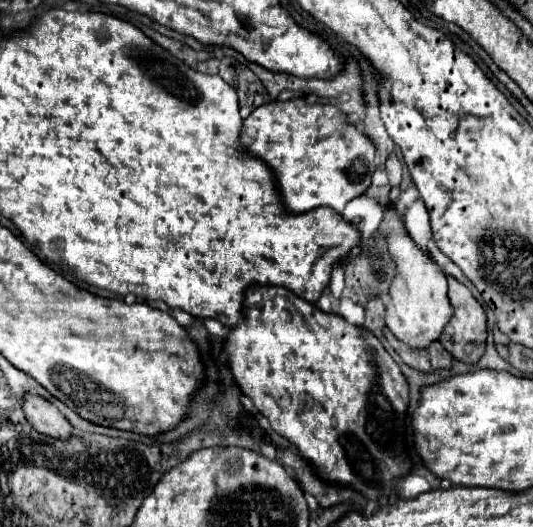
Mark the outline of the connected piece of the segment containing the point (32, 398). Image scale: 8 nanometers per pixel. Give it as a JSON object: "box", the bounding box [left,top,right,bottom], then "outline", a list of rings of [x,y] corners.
{"box":[23,393,71,439],"outline":[[[25,393],[23,397],[23,411],[27,421],[45,435],[51,437],[59,437],[59,439],[67,439],[71,435],[71,423],[61,415],[61,411],[49,403],[47,399],[33,395],[33,393]]]}

